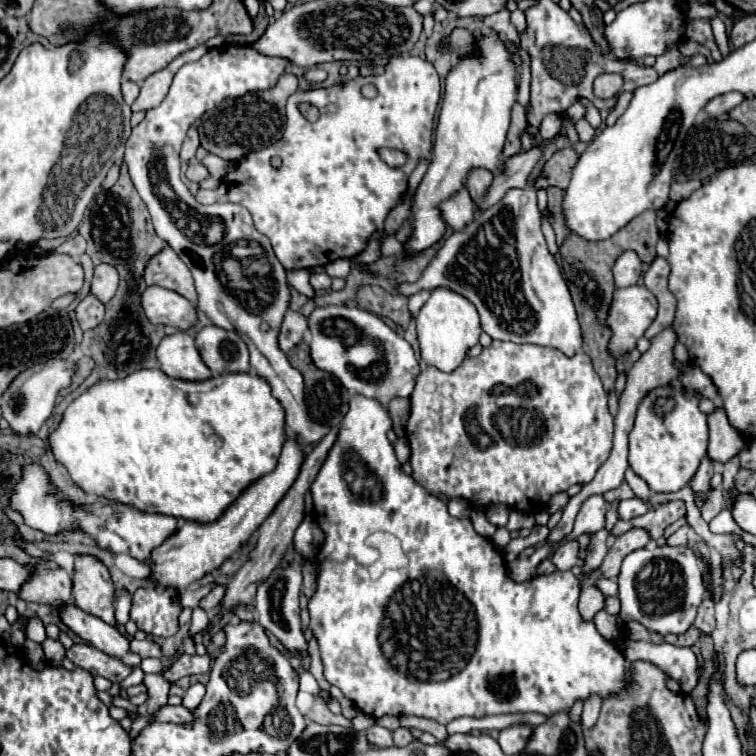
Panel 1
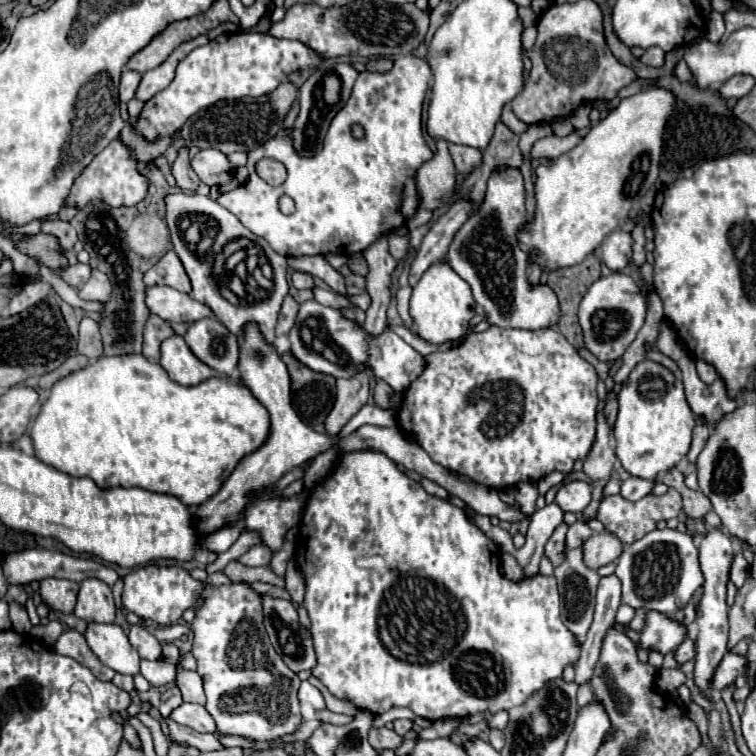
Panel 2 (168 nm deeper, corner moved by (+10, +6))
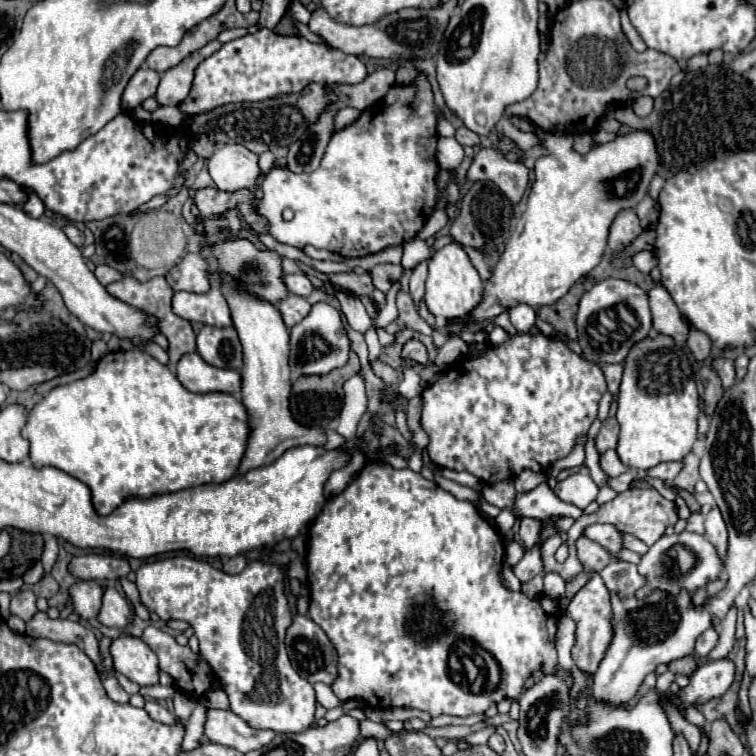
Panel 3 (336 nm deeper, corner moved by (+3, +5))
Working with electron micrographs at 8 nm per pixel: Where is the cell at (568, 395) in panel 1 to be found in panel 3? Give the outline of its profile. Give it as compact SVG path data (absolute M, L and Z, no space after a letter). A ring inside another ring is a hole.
M515 334L509 342L491 346L481 358L457 362L433 386L425 388L421 428L429 436L427 450L433 462L471 472L485 484L495 484L513 480L521 470L545 472L555 460L565 458L577 436L585 434L597 418L599 400L605 392L607 384L601 368L577 356L561 340L543 334Z

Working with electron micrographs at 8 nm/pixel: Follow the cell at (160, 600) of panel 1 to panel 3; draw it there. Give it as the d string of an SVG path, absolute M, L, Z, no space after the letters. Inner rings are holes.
M171 556L163 560L145 562L137 570L135 580L141 602L159 614L161 620L189 622L201 644L203 658L211 664L217 678L221 678L231 702L231 712L241 716L249 726L259 730L275 730L277 734L303 732L315 722L315 690L291 666L285 648L285 632L291 626L291 610L285 594L285 574L277 564L253 560L243 572L231 576L213 568L203 560L191 556Z

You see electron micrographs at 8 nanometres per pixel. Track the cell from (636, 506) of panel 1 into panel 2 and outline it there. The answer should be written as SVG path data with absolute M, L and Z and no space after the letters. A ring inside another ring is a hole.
M630 477L622 483L622 489L620 489L620 495L626 497L626 501L638 501L642 497L646 497L650 491L652 491L654 483L652 481L646 481L646 479L638 479L638 477Z

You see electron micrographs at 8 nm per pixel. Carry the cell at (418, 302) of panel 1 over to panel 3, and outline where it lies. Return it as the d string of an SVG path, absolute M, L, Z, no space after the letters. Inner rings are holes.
M421 262L411 278L409 278L409 294L415 302L415 308L419 308L419 302L423 300L423 294L425 294L425 278L427 278L427 262Z

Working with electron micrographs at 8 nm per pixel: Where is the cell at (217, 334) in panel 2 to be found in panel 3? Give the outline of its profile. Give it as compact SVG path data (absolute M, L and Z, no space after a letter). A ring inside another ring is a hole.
M203 326L203 330L197 334L197 352L207 364L217 368L241 370L243 366L241 342L233 326L229 328Z

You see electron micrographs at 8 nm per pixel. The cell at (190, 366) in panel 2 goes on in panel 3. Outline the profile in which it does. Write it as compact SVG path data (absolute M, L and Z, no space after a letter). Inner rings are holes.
M197 352L185 354L179 360L177 378L191 392L225 392L233 396L241 392L241 374L237 370L215 368Z

